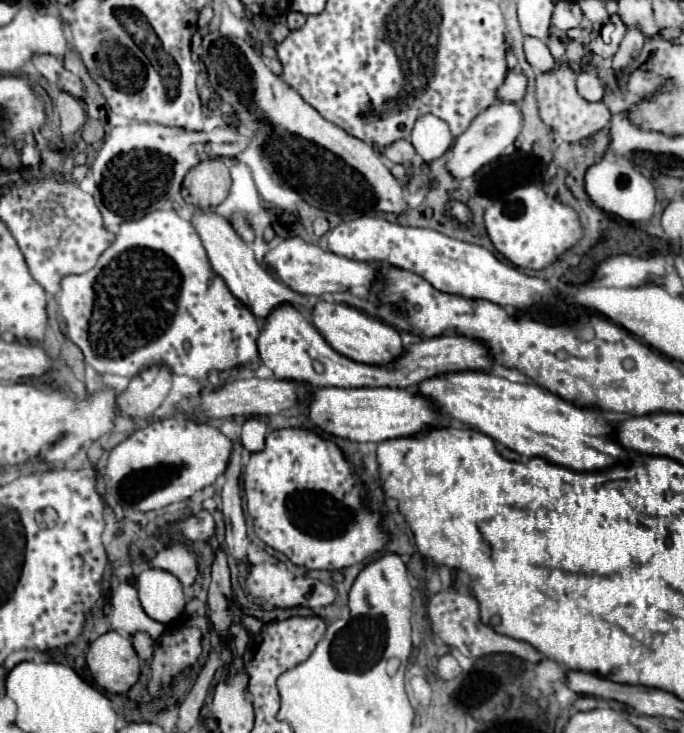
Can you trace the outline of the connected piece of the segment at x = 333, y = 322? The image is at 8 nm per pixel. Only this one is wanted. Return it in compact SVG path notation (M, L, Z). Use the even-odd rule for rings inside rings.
M318 301L312 307L310 315L312 315L312 325L328 341L328 345L348 359L354 359L358 363L368 363L368 365L372 365L372 363L386 365L404 353L402 339L394 327L390 327L382 321L376 321L372 317L366 317L366 313L358 311L356 307L342 305L342 303Z

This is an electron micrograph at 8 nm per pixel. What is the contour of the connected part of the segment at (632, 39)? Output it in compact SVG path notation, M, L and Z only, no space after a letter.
M630 27L630 29L626 29L626 35L624 35L624 39L622 39L622 43L620 43L620 49L618 49L618 53L614 55L614 59L612 59L612 67L614 67L614 69L626 67L626 65L640 53L644 41L646 41L646 37L644 37L644 33L640 31L640 27Z

